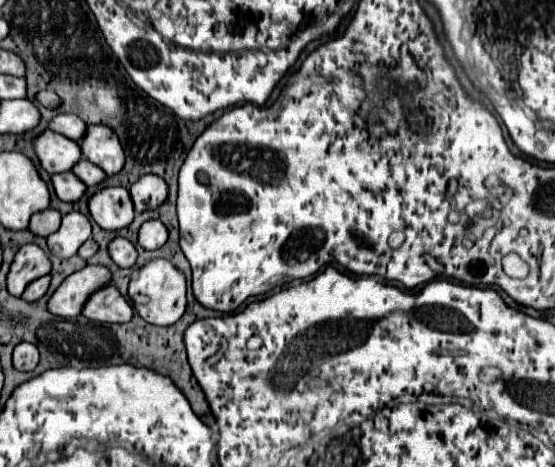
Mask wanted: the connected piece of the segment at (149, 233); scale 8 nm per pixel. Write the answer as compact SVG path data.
M147 221L141 231L139 231L139 245L143 249L159 249L167 243L167 237L169 237L169 231L167 227L161 223L161 221Z

